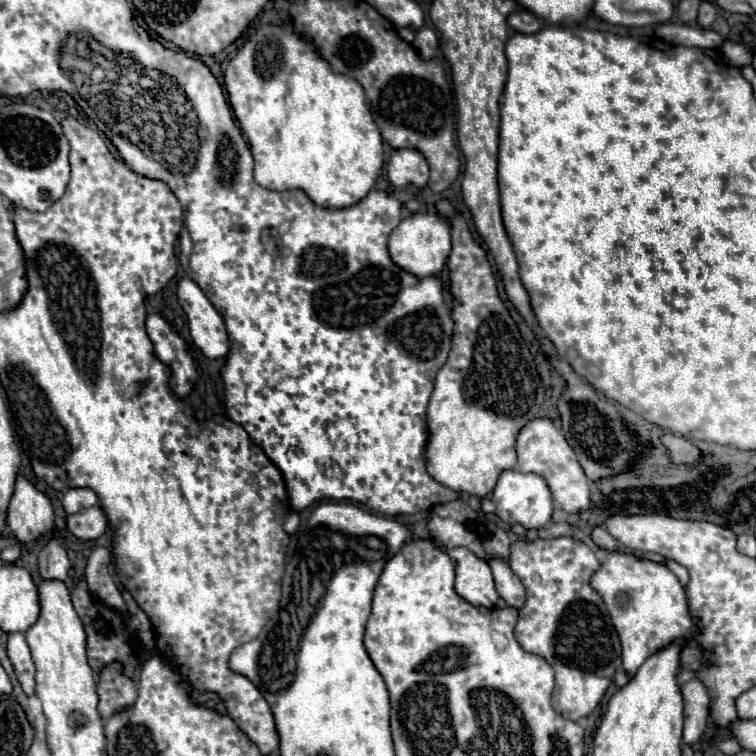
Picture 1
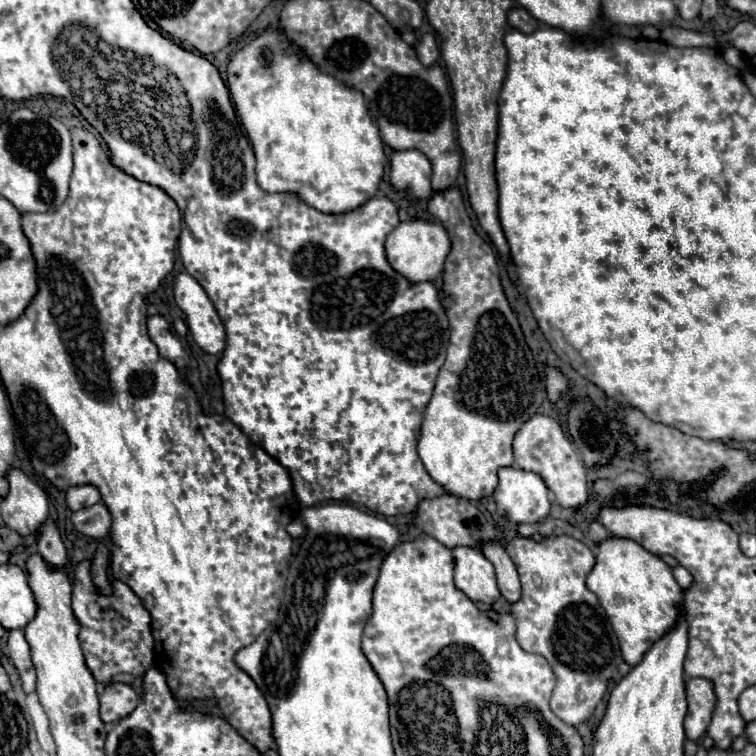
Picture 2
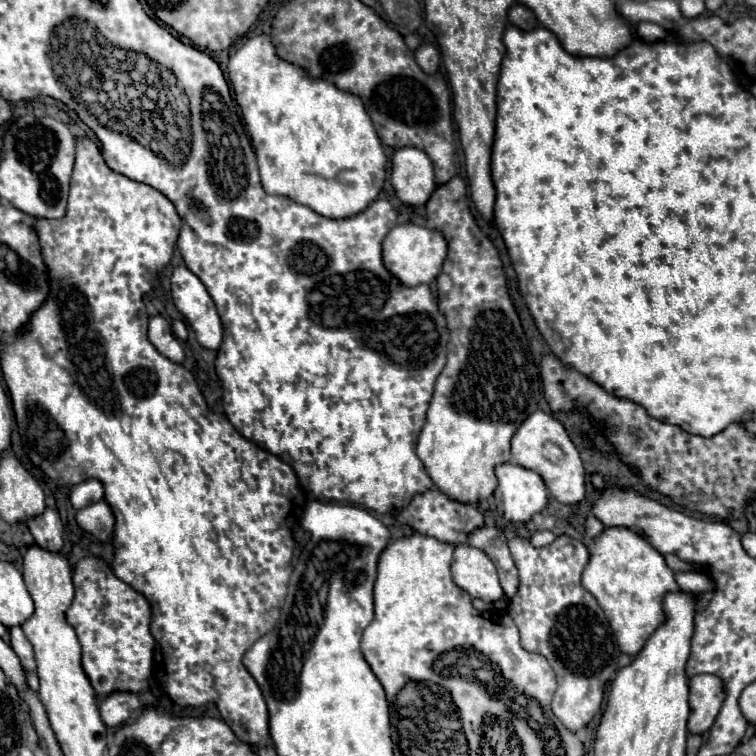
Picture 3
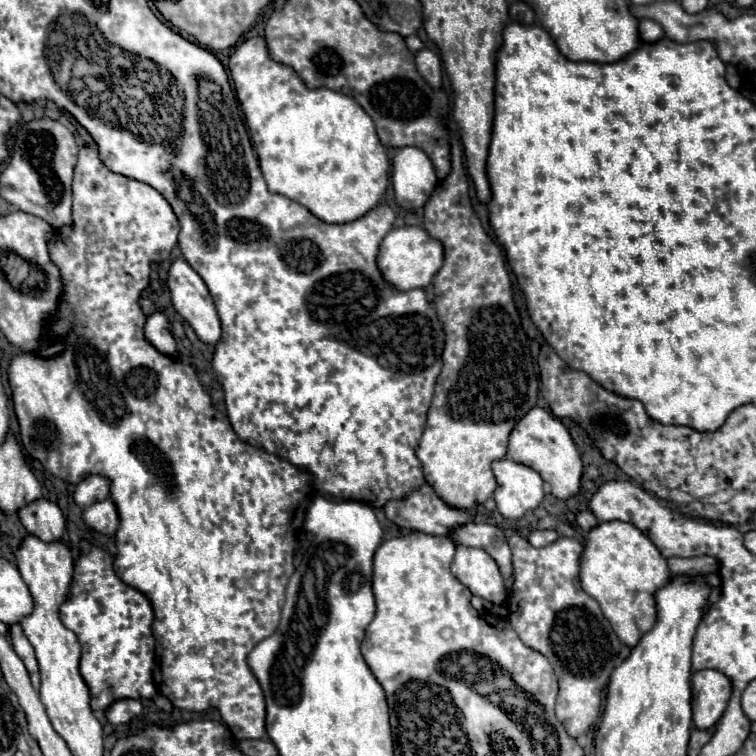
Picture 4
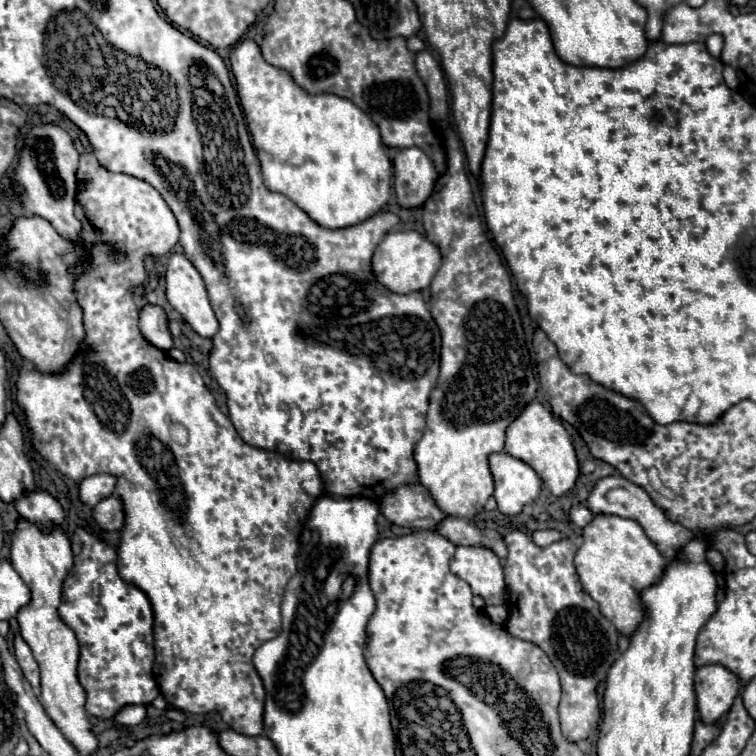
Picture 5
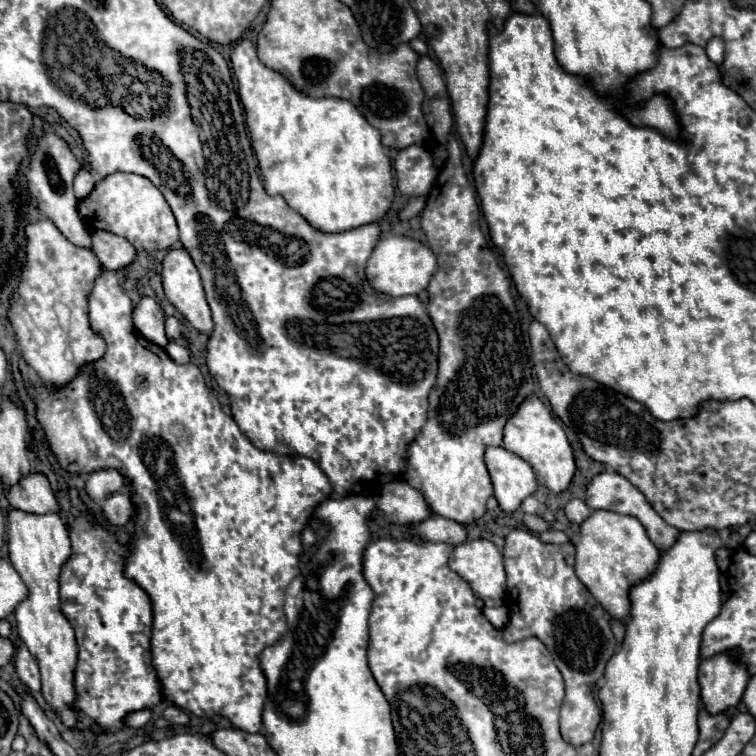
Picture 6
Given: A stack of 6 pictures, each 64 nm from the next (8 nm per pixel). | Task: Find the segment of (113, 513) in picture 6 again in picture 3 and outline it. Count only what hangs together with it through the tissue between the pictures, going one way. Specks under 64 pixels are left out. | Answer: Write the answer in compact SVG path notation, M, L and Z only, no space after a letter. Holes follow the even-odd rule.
M102 500L96 504L90 504L88 508L82 508L76 512L76 522L82 530L94 534L100 540L106 540L114 532L114 514L110 506Z

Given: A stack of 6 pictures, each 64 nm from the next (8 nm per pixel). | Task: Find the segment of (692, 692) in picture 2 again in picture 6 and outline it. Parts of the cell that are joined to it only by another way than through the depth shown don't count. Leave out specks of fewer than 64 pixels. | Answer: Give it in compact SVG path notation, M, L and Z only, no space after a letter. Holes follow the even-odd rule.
M718 654L700 664L700 698L708 712L726 712L738 706L748 684L748 670L730 656Z

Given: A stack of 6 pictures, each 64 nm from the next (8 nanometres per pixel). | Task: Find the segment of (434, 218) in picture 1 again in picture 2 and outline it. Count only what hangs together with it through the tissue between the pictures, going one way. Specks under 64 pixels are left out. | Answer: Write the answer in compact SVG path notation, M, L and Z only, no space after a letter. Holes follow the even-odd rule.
M408 220L400 222L386 238L386 256L390 266L406 276L410 282L432 282L444 268L444 260L450 252L450 238L440 222Z

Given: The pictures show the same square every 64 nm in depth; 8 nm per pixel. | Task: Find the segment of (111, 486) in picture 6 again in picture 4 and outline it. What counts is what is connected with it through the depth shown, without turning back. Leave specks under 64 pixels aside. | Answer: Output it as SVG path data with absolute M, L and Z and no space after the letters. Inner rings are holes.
M86 476L84 480L80 480L80 484L74 490L74 502L80 508L88 508L94 502L106 500L108 488L110 488L110 482L104 476Z

